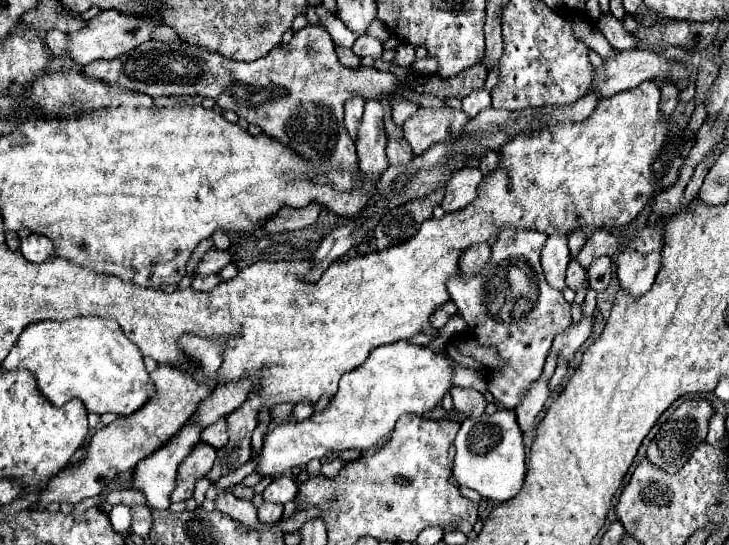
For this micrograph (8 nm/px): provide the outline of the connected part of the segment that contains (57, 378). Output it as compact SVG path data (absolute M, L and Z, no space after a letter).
M82 316L64 322L46 320L28 326L2 364L4 370L14 370L18 366L36 376L40 392L54 406L78 398L84 402L88 412L98 416L108 412L130 416L156 392L150 374L144 368L140 348L124 336L116 320L102 316Z

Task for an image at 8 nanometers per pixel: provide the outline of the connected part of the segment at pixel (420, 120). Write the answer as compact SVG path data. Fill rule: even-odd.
M446 104L442 108L418 106L414 116L410 116L402 128L404 138L412 146L412 152L420 156L438 142L458 138L468 122L470 118L462 110L456 114Z

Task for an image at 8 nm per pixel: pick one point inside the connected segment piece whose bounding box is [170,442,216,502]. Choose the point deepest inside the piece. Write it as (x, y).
(198, 464)

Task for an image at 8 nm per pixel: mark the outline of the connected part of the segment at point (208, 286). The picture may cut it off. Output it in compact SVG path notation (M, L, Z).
M214 274L214 276L194 276L192 288L198 290L198 292L208 292L208 290L212 290L218 282L220 282L220 278L218 278L216 274Z

